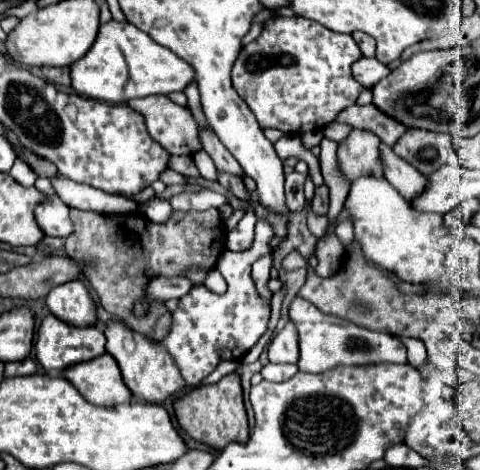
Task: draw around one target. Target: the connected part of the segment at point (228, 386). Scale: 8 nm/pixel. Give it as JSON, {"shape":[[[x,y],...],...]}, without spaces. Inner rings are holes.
{"shape":[[[235,373],[225,375],[219,383],[191,389],[183,399],[175,401],[175,417],[181,429],[185,429],[189,437],[193,437],[195,441],[215,451],[223,451],[225,445],[229,443],[245,443],[245,439],[249,439],[247,413],[243,405],[243,389],[241,389],[239,375]]]}

